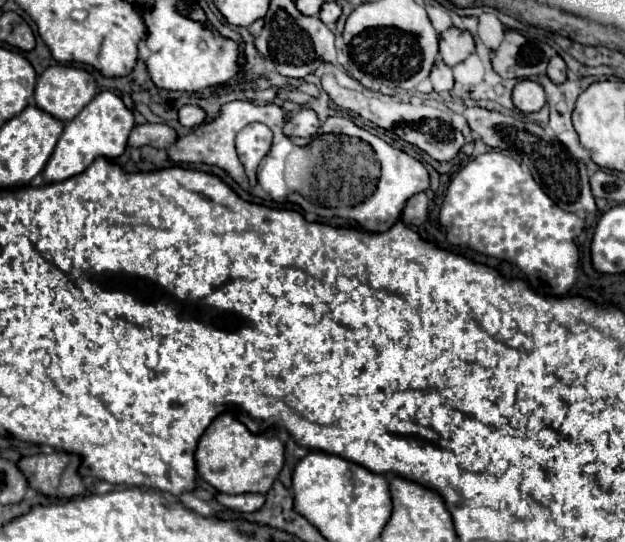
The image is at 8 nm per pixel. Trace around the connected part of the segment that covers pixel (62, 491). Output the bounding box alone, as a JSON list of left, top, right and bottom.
[18,452,86,498]

